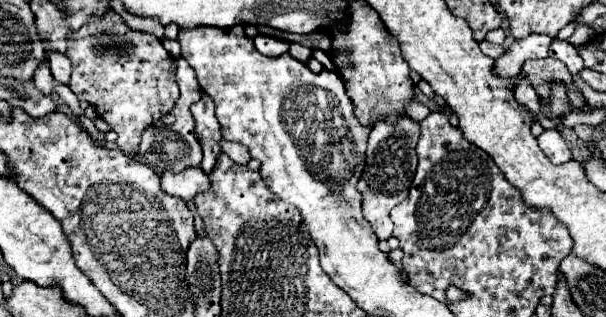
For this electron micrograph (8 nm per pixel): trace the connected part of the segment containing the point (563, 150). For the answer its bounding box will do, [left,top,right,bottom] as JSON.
[539,130,571,164]

